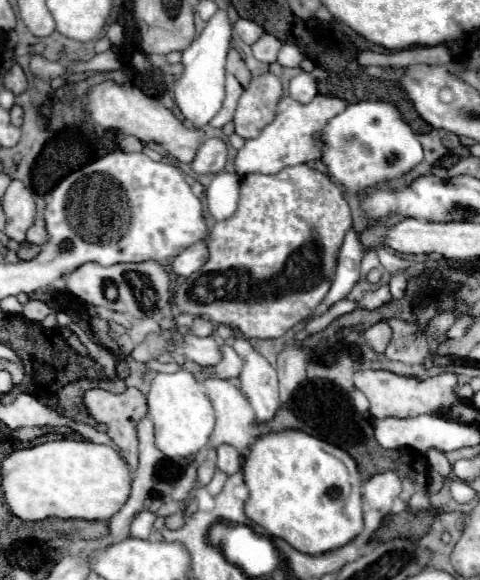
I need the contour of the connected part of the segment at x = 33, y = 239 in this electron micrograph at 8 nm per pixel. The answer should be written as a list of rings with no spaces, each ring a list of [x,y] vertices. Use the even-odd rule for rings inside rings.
[[[42,221],[34,223],[34,225],[28,229],[26,241],[28,241],[28,243],[34,243],[34,245],[44,245],[44,243],[48,241],[48,233],[46,233],[46,227],[44,227]]]

